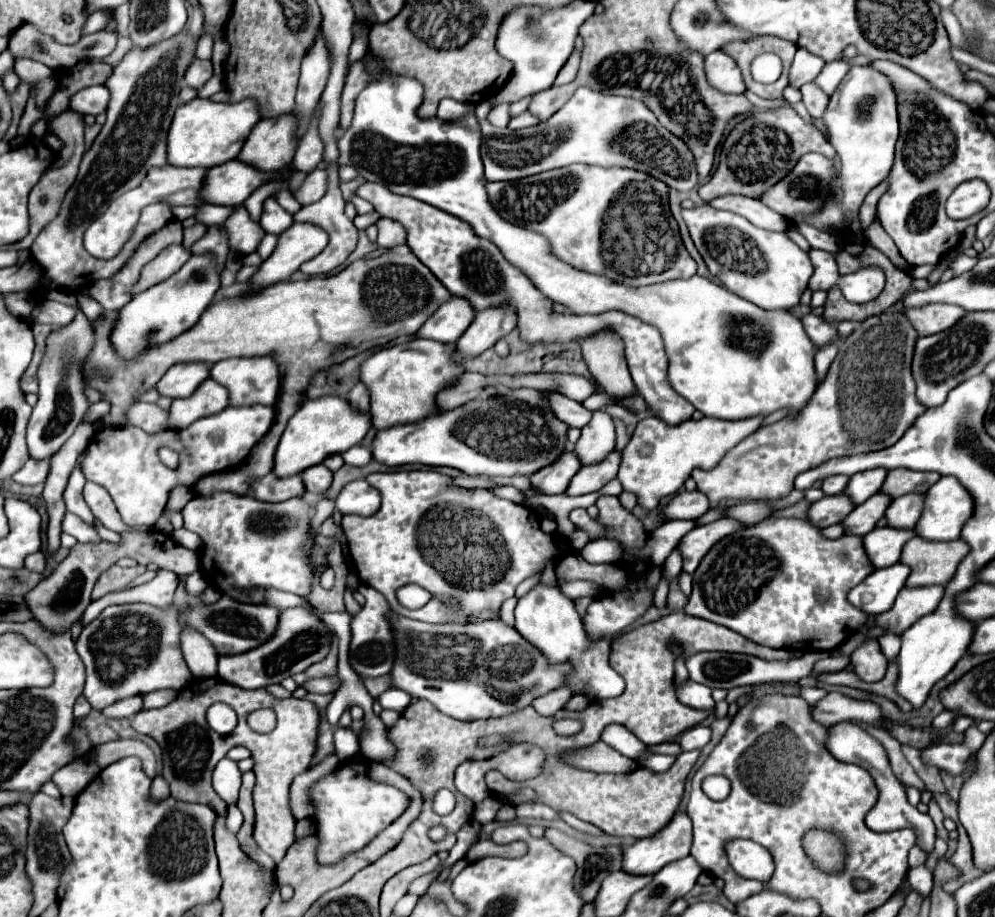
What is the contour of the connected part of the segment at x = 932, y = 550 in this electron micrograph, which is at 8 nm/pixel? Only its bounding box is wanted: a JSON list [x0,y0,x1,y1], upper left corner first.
[902,538,970,586]

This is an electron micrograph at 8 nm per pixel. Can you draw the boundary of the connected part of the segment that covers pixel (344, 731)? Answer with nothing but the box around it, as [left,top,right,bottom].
[334,728,360,762]

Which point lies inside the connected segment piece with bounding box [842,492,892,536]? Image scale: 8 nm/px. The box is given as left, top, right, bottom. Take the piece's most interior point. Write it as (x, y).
(863, 518)

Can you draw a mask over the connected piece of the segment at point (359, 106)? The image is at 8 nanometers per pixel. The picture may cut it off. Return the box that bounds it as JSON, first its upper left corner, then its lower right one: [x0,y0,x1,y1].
[338,50,818,420]

